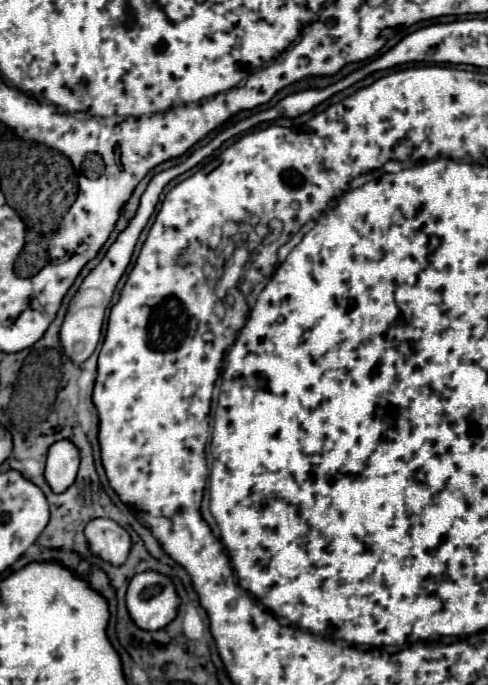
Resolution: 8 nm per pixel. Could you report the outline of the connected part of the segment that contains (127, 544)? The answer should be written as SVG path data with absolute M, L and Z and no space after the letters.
M93 519L91 523L87 523L83 533L87 535L87 543L93 555L115 567L125 563L131 549L131 539L119 523L111 519Z

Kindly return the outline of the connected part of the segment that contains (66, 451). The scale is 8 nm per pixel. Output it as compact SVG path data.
M63 439L49 447L45 479L55 493L63 493L67 487L71 487L77 469L79 469L79 451L71 441Z

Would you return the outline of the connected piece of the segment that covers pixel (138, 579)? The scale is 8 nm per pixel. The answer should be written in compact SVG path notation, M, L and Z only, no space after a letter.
M145 571L131 579L125 605L139 629L157 631L175 619L179 597L169 577L155 571Z

